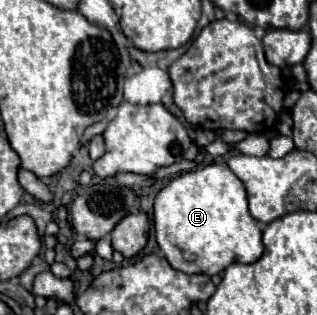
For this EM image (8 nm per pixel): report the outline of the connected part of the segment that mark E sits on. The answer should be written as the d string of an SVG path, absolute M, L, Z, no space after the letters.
M209 164L173 178L153 205L157 244L167 262L185 274L215 276L229 264L253 264L263 254L261 224L249 214L243 182L227 164Z

